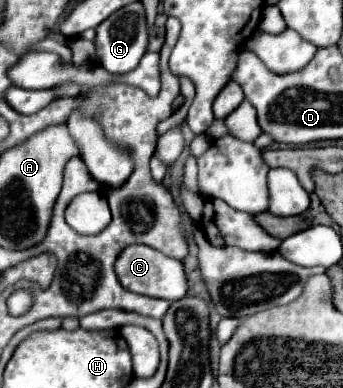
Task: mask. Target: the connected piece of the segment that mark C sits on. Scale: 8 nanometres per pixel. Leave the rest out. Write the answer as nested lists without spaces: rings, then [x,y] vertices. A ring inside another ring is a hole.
[[[129,245],[121,251],[115,263],[115,273],[121,281],[121,285],[133,293],[157,297],[157,299],[167,299],[167,301],[177,301],[185,297],[187,293],[187,277],[183,271],[183,263],[177,259],[171,259],[157,249],[151,249],[147,245]]]

